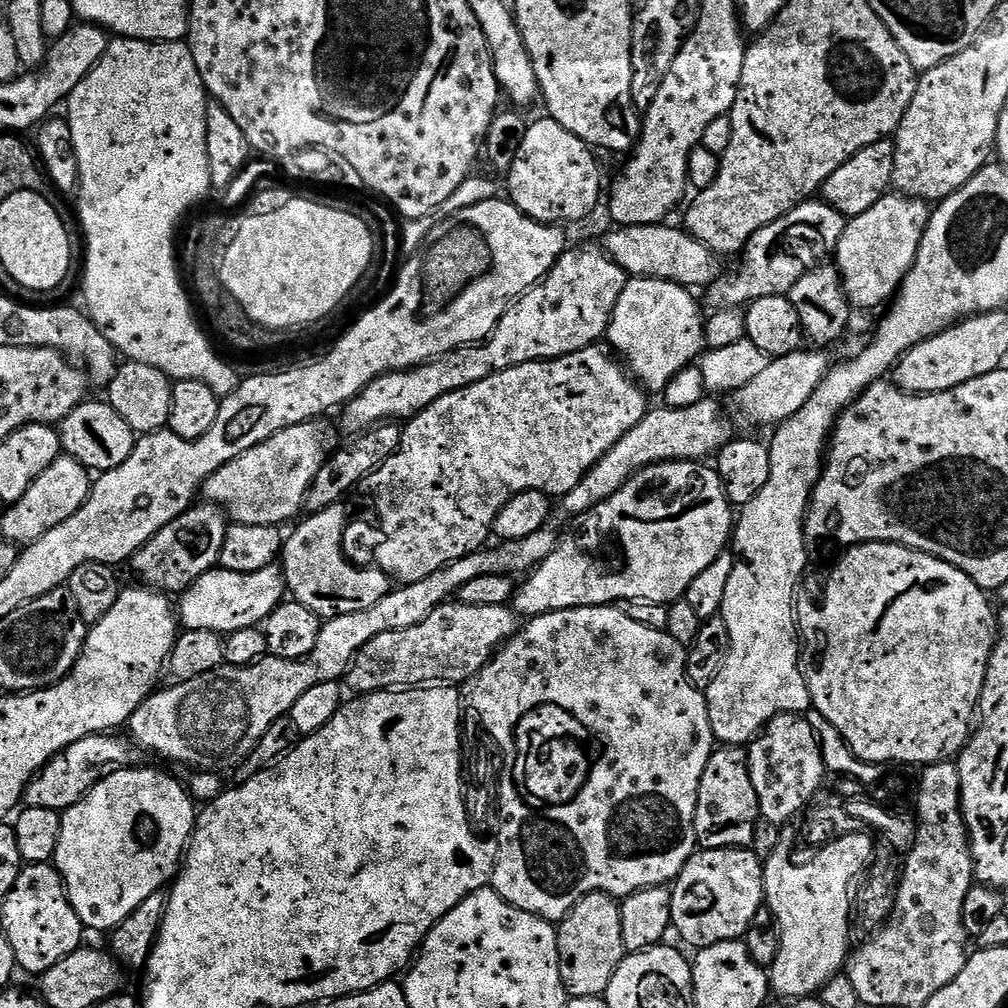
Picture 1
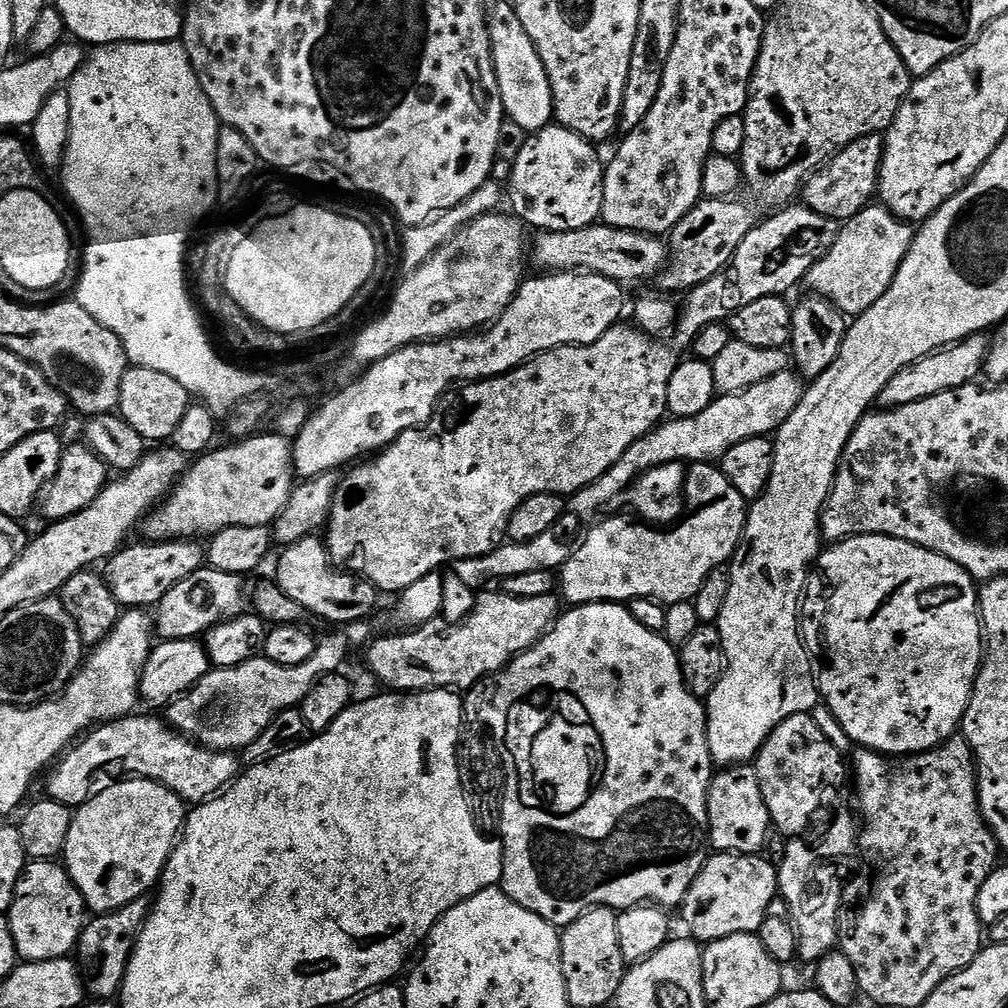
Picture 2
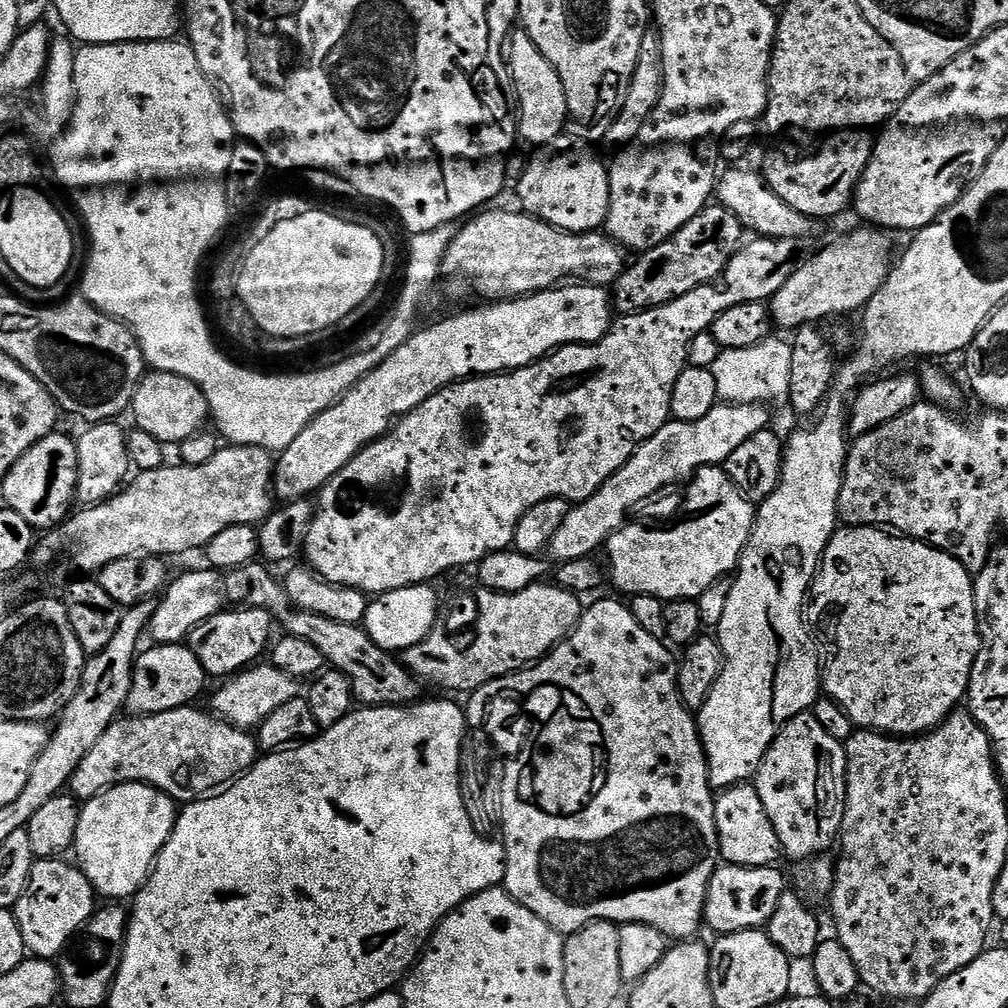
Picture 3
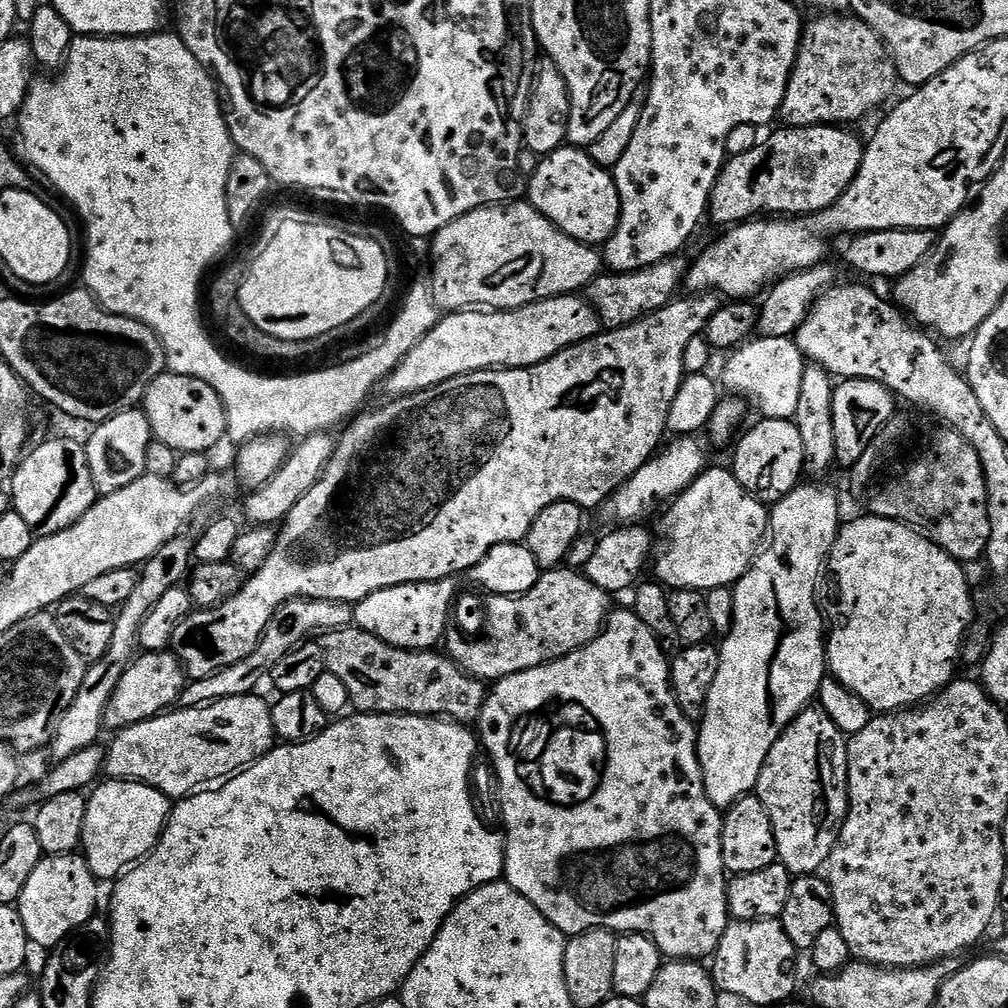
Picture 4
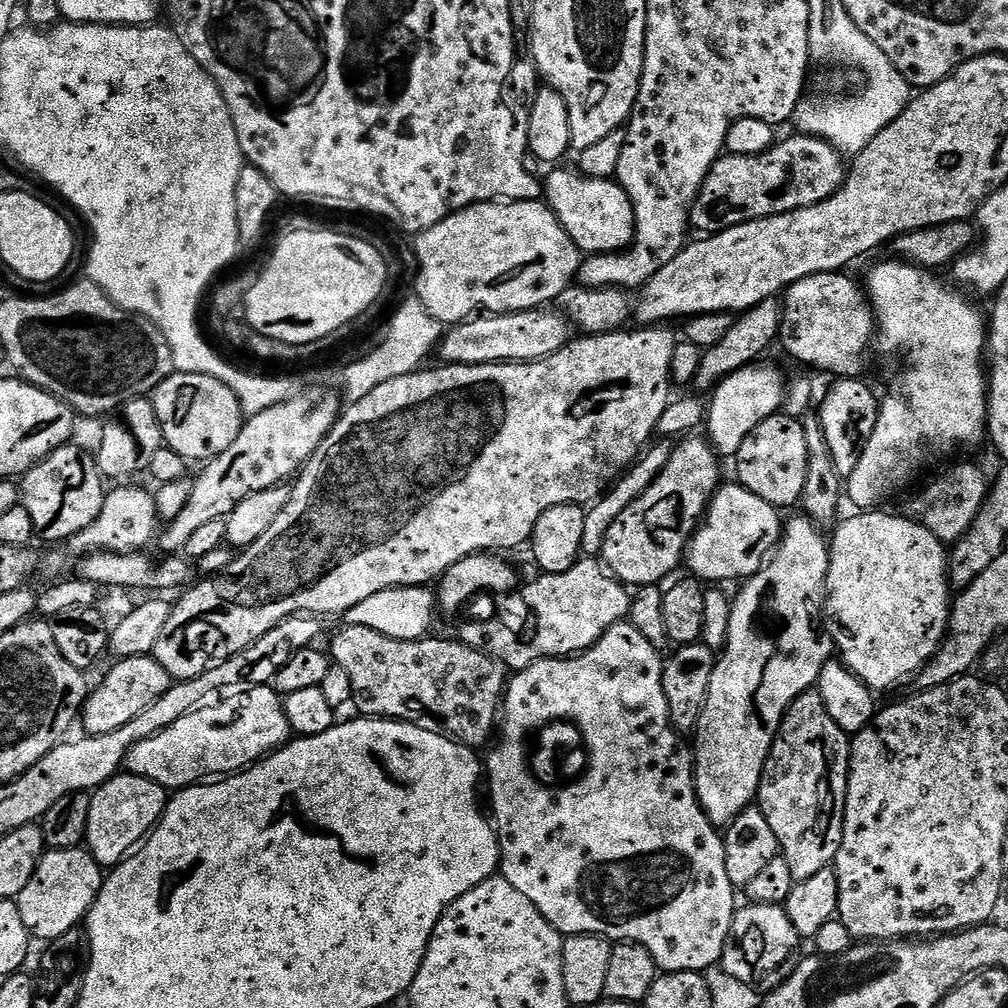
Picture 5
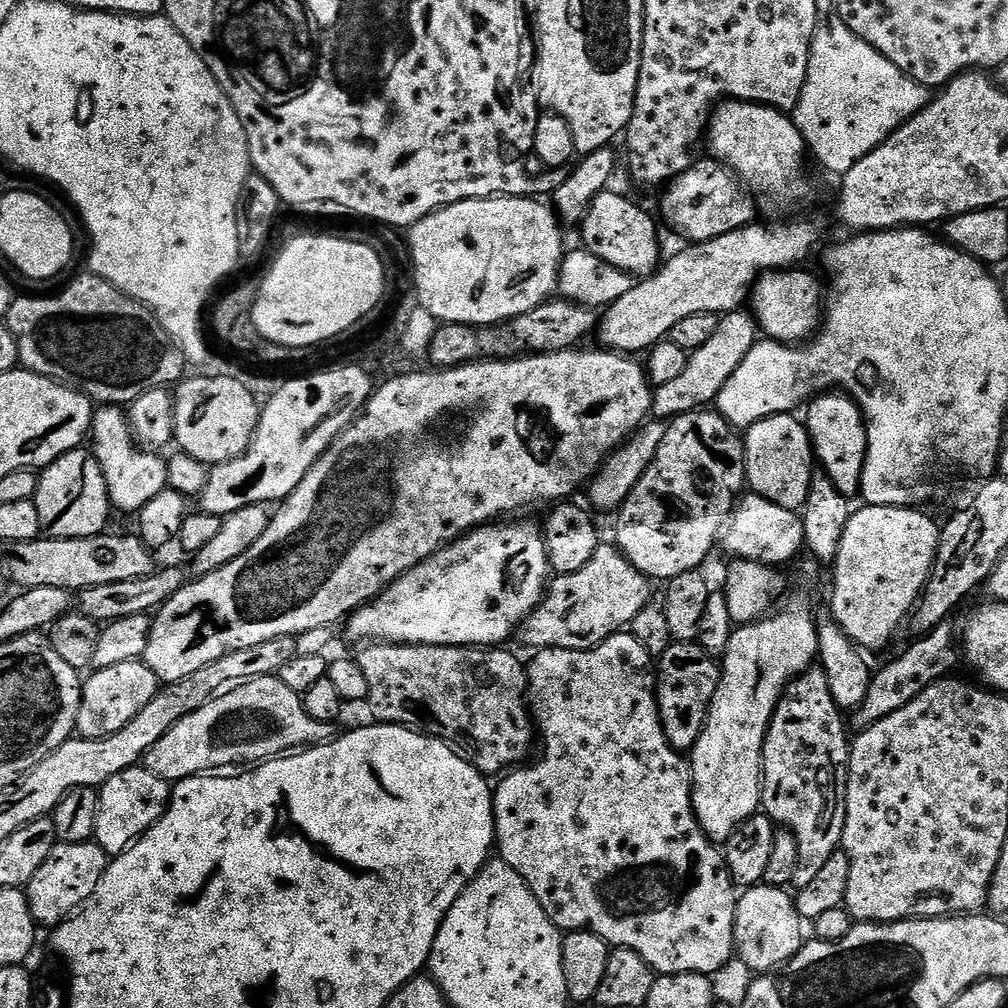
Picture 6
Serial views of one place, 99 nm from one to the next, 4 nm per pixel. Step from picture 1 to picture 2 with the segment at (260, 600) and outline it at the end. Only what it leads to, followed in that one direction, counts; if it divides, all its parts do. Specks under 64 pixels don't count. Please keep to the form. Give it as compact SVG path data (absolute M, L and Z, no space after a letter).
M207 566L199 568L197 572L190 574L190 578L178 582L178 586L174 586L174 590L170 590L170 594L166 594L166 598L162 598L159 604L155 605L154 628L159 639L166 641L200 638L220 621L232 620L235 616L241 615L250 600L249 589L247 587L244 589L244 584L245 581L234 574L226 574L222 570L214 570Z

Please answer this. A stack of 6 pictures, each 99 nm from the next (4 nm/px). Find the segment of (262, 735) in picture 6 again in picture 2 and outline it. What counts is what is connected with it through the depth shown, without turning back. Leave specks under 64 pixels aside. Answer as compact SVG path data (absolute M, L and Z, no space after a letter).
M129 714L93 727L79 743L69 747L51 769L47 799L57 800L75 810L92 796L109 788L113 782L139 778L166 786L185 802L203 802L223 792L241 775L241 761L233 753L204 748L187 736L181 736L163 719L136 715Z

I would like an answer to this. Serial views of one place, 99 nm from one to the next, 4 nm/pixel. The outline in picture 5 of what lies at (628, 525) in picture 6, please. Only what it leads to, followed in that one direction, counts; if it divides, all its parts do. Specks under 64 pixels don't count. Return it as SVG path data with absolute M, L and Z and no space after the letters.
M689 435L677 444L680 445L669 454L652 485L637 500L630 501L604 532L603 563L625 586L645 588L673 575L671 572L685 559L692 535L708 511L716 489L721 487L721 457L703 435Z

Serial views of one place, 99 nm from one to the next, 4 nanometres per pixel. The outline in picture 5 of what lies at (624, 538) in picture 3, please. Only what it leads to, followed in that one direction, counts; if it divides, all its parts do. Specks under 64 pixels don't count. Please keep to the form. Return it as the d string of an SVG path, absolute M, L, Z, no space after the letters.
M738 482L731 483L725 483L716 489L712 503L696 533L692 535L692 543L688 545L686 564L692 567L691 575L704 582L743 582L748 577L755 576L780 543L781 509L775 508L770 502L762 502L758 494L746 490Z

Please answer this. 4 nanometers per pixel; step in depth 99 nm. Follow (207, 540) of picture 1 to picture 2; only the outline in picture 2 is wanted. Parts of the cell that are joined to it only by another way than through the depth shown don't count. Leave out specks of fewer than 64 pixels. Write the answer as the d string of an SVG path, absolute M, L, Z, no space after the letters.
M199 539L143 543L129 543L119 548L114 555L108 557L102 568L104 580L124 610L151 609L159 604L162 598L166 598L166 594L170 594L170 590L174 590L178 582L190 578L190 574L194 574L206 564L206 548Z

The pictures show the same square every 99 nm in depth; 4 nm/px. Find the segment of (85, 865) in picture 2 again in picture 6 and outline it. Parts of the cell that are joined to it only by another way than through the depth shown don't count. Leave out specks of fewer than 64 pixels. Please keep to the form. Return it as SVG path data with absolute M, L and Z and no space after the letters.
M137 766L114 774L99 789L100 805L96 819L95 843L103 852L115 858L131 848L148 829L153 828L163 816L170 799L169 781L158 778L149 768Z

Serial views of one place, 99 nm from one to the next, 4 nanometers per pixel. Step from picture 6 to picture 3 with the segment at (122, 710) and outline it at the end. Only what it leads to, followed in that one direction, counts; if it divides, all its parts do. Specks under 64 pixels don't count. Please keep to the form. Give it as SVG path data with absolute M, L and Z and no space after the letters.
M187 643L156 644L151 647L145 647L132 666L132 685L126 705L128 716L153 716L191 705L203 694L204 683L209 683L207 670L202 662L198 662L194 650L190 650Z

